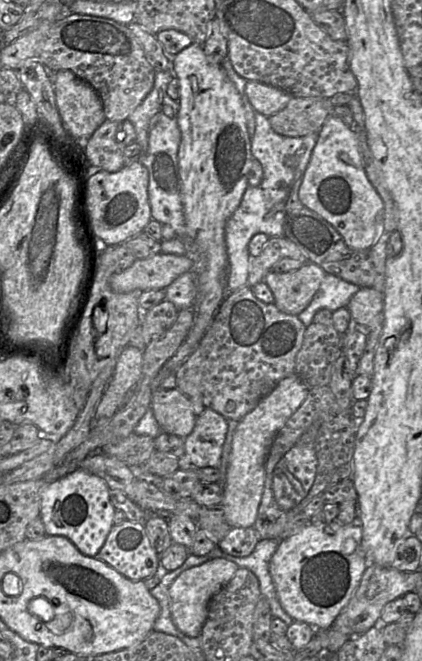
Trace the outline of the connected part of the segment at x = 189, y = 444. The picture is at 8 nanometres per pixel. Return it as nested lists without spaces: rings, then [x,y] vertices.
[[[205,408],[196,419],[193,431],[184,439],[185,453],[197,468],[219,468],[228,420],[213,409]]]

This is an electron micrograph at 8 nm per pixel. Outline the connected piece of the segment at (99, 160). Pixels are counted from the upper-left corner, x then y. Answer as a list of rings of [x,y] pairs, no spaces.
[[[106,119],[87,141],[77,141],[84,149],[90,169],[100,169],[108,172],[116,172],[124,167],[124,146],[117,141],[116,134],[121,122]]]

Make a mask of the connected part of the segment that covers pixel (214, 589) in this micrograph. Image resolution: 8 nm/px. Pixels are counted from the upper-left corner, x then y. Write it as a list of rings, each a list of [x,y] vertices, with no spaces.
[[[215,558],[199,566],[182,572],[170,585],[170,611],[176,628],[183,634],[199,637],[208,616],[208,605],[212,597],[219,592],[234,576],[239,566],[224,558]]]

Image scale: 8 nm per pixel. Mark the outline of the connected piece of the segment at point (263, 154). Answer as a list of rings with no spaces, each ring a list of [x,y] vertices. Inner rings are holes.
[[[255,111],[256,130],[251,138],[251,153],[263,167],[263,180],[256,187],[249,186],[235,212],[228,219],[225,225],[225,244],[228,256],[227,292],[231,293],[248,283],[251,256],[248,251],[248,244],[251,238],[257,233],[263,233],[270,238],[283,237],[283,224],[288,213],[304,208],[299,199],[299,188],[304,173],[307,169],[313,149],[318,140],[318,133],[312,133],[303,137],[287,137],[276,133],[270,126],[269,117]]]

